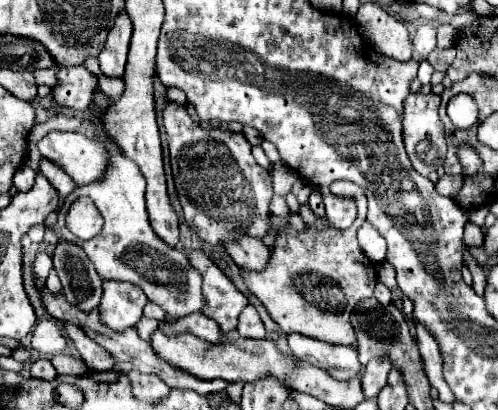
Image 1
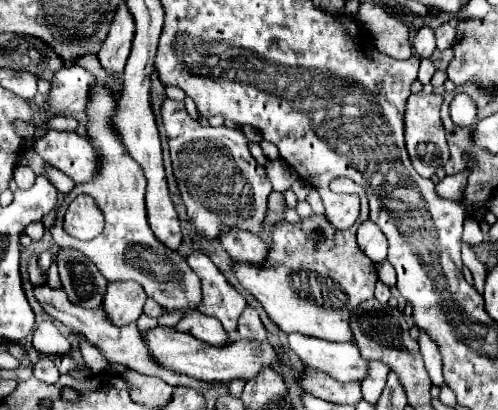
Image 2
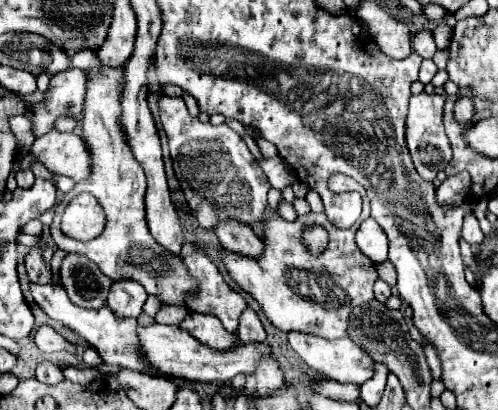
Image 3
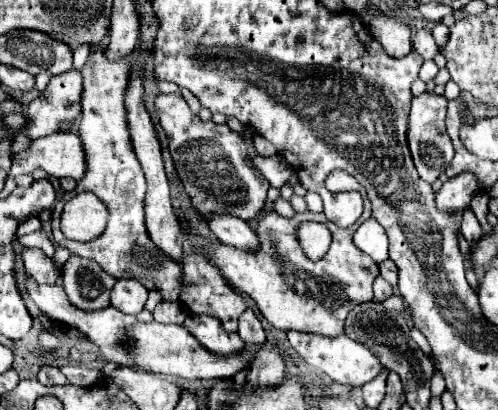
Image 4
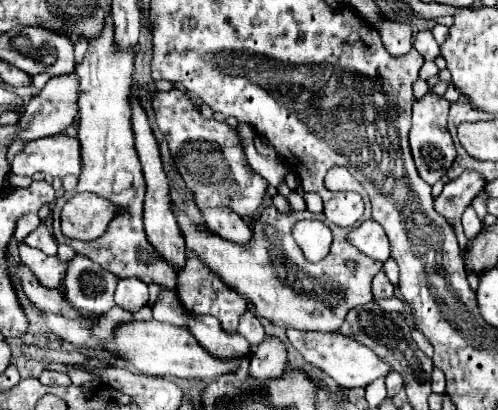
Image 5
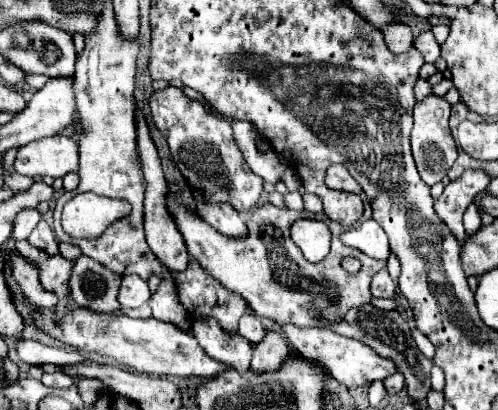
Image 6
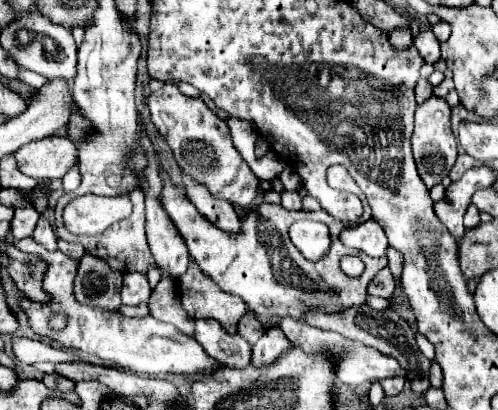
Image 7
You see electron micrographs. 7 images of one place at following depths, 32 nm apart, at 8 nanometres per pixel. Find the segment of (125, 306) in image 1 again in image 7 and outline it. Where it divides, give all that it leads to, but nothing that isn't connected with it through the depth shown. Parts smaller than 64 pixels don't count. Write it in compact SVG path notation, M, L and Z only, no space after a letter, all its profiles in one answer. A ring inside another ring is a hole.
M140 272L124 274L124 284L122 284L122 302L124 304L146 302L150 292L152 290L150 290L146 274L140 274Z

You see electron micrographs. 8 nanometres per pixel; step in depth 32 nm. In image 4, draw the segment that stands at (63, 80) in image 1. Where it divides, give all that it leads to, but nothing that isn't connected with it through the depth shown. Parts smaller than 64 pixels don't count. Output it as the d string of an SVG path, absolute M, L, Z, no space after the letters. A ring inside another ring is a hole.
M70 70L52 76L46 90L28 104L24 134L32 140L60 130L62 122L72 122L80 114L82 76Z

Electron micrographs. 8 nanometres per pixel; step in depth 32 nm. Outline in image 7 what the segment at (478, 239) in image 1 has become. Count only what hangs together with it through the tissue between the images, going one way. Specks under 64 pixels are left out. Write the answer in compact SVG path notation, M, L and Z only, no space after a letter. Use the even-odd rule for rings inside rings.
M470 204L466 214L464 214L464 226L470 230L470 228L474 228L478 224L480 224L480 212L478 212L478 208L474 204Z

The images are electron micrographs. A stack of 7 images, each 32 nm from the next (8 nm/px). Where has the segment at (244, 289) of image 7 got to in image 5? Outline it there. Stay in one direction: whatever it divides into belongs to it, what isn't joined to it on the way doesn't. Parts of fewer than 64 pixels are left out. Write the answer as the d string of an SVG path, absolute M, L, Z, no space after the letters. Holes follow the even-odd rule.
M266 206L250 218L252 244L232 244L230 240L216 236L206 224L190 220L186 214L178 214L176 220L184 234L186 246L192 250L192 254L196 254L216 276L220 276L220 280L228 288L234 288L234 292L242 294L248 302L252 302L258 316L268 318L270 322L282 328L292 326L298 330L336 332L350 308L367 304L374 299L370 284L374 274L382 270L382 262L372 260L358 248L350 246L344 240L348 228L328 222L324 214L312 214L304 210L288 216L276 210L274 206ZM304 218L324 222L334 236L330 254L318 264L308 262L292 238L292 226ZM346 260L356 260L358 262L356 270L348 270ZM294 268L298 268L298 274L302 276L294 276ZM322 278L328 278L334 284L322 284Z

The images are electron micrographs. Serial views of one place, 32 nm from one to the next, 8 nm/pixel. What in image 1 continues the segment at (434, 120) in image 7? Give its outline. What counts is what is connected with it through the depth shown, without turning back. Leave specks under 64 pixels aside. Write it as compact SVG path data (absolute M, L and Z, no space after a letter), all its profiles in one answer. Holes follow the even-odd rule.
M416 92L410 94L404 102L404 144L408 158L414 166L414 170L422 176L430 176L436 168L440 168L446 160L446 138L444 138L444 124L438 116L438 106L440 106L440 96L438 94L424 94Z

